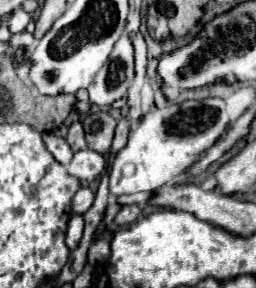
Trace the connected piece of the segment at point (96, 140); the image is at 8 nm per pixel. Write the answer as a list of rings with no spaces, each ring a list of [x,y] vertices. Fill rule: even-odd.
[[[108,111],[88,113],[82,119],[88,147],[94,149],[94,151],[98,151],[98,153],[102,153],[102,155],[106,155],[110,151],[110,145],[112,145],[116,123],[118,121]]]

